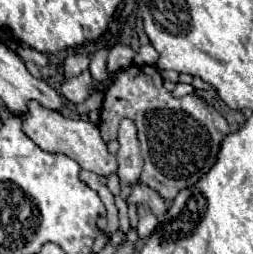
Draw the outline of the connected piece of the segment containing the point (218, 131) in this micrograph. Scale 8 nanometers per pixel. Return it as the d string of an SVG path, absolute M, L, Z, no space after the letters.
M131 65L113 77L113 83L105 91L101 121L99 121L99 131L105 141L111 141L117 137L117 125L123 117L133 117L137 125L141 153L145 159L141 183L157 191L165 201L173 201L181 189L195 185L203 175L207 175L207 171L215 165L221 141L231 133L231 125L211 105L207 105L205 99L197 95L185 95L181 99L171 97L171 93L163 87L163 79L159 71L151 65Z

